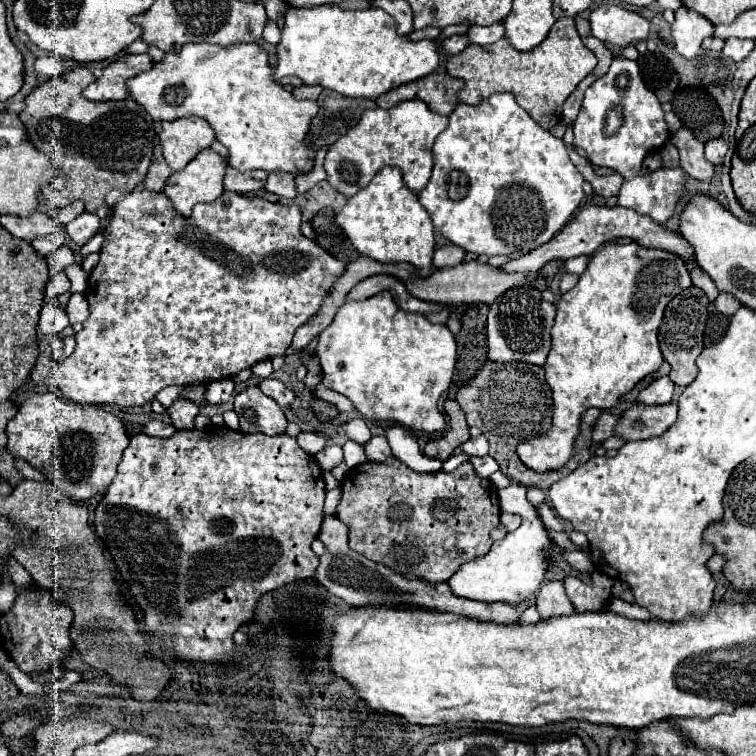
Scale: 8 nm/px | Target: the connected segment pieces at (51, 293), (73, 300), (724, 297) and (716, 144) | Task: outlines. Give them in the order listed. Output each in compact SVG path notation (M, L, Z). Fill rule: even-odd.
M63 271L53 273L51 279L49 279L49 283L45 285L45 301L53 301L53 299L57 299L59 295L67 293L69 287L71 287L71 283L69 283L69 279L67 279L67 275L65 275Z
M71 293L69 297L69 305L67 305L67 315L71 323L83 323L89 317L89 307L87 307L87 299L81 293Z
M719 293L717 299L715 299L715 307L717 307L723 315L733 315L735 309L741 307L741 303L739 303L735 297L731 297L729 293Z
M711 139L711 141L705 143L705 157L707 157L707 161L711 161L711 163L715 163L715 165L723 163L725 153L727 153L725 141L721 141L721 139Z

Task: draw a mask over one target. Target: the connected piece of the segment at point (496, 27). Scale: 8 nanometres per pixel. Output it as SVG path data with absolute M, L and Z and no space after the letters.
M497 21L493 25L473 25L467 33L467 37L471 39L471 43L479 43L479 45L489 45L495 43L497 39L503 37L503 21Z

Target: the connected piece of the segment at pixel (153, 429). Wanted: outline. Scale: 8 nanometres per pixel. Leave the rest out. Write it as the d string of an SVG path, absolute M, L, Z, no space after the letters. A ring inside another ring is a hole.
M149 421L145 427L143 427L143 433L149 435L149 437L171 437L175 433L175 427L173 425L167 425L163 421Z

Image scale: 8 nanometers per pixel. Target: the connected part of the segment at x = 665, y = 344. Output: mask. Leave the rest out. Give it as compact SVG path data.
M689 287L685 291L681 291L679 295L675 295L665 309L665 317L663 317L663 323L659 327L659 339L661 339L659 345L661 345L665 361L671 365L669 377L675 385L687 387L697 377L695 359L703 351L703 331L705 331L705 321L707 321L707 303L709 301L707 301L707 297L701 289Z

